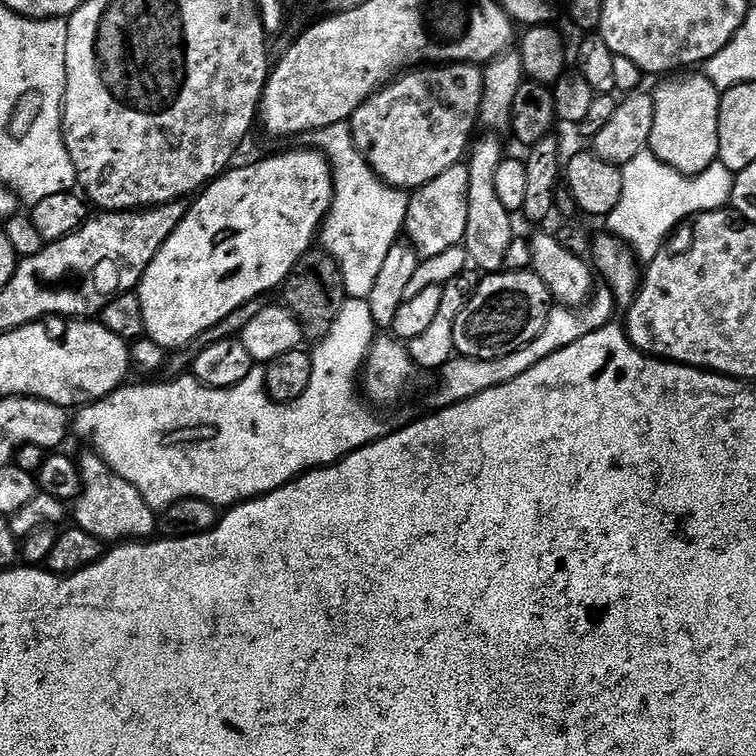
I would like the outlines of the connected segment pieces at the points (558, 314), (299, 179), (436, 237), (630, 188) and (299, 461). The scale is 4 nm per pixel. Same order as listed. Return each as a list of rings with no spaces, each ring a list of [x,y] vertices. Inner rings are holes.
[[[600,286],[595,289],[592,299],[588,301],[583,310],[567,310],[562,306],[553,307],[549,311],[548,321],[542,330],[542,334],[538,334],[538,338],[534,338],[534,342],[530,342],[525,348],[510,354],[506,358],[501,360],[453,358],[449,360],[442,369],[444,377],[441,378],[440,389],[436,392],[437,405],[458,404],[460,401],[474,398],[494,386],[505,384],[514,378],[518,378],[518,374],[530,370],[530,366],[542,362],[550,354],[578,342],[588,332],[597,332],[598,329],[613,323],[614,316],[612,316],[612,311],[617,311],[617,308],[618,305],[613,300],[611,292],[608,291],[607,287]]]
[[[284,152],[245,168],[233,167],[191,201],[192,208],[190,204],[182,222],[166,238],[138,285],[147,339],[169,350],[184,348],[215,324],[223,325],[230,314],[245,304],[259,301],[259,296],[283,285],[308,255],[332,209],[331,168],[319,153],[313,153]]]
[[[459,163],[446,170],[446,174],[434,178],[434,182],[411,193],[404,223],[407,243],[421,258],[437,256],[451,248],[461,247],[466,234],[467,213],[468,170],[463,163]]]
[[[645,150],[622,170],[622,198],[606,217],[607,231],[630,246],[641,261],[650,262],[683,220],[691,221],[701,212],[721,211],[732,199],[733,183],[734,173],[722,163],[711,164],[700,176],[683,176]]]
[[[345,299],[342,310],[338,314],[338,318],[330,326],[330,330],[319,341],[320,344],[314,351],[314,359],[312,361],[312,373],[310,374],[310,386],[306,386],[306,394],[302,394],[302,398],[292,400],[289,404],[278,404],[276,401],[268,397],[268,392],[264,389],[264,368],[254,366],[250,370],[250,374],[246,374],[246,378],[242,382],[238,382],[238,386],[233,388],[207,388],[205,384],[199,384],[195,376],[185,374],[181,380],[172,380],[169,384],[156,384],[160,382],[136,382],[133,388],[129,386],[121,386],[116,391],[110,393],[106,398],[95,400],[93,404],[86,404],[79,409],[74,416],[74,432],[81,436],[84,440],[89,440],[91,447],[100,453],[106,463],[119,474],[122,478],[126,478],[126,482],[130,482],[130,486],[134,486],[138,490],[138,494],[142,494],[142,498],[146,498],[146,502],[151,508],[163,510],[171,506],[174,502],[185,500],[186,498],[198,498],[205,500],[217,506],[235,506],[243,504],[246,500],[255,500],[258,496],[265,496],[268,492],[278,490],[283,484],[288,484],[296,477],[310,472],[314,468],[322,468],[336,461],[349,456],[351,452],[356,452],[360,448],[365,448],[374,440],[379,440],[385,435],[386,427],[380,420],[376,420],[377,413],[362,399],[361,393],[358,391],[358,381],[361,379],[364,371],[364,364],[368,360],[368,351],[372,348],[373,340],[377,339],[378,329],[374,322],[374,314],[370,314],[370,306],[367,300]]]

